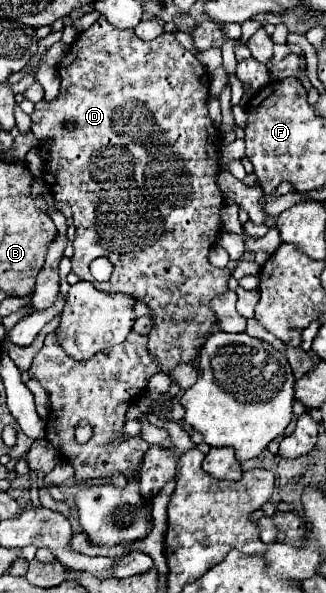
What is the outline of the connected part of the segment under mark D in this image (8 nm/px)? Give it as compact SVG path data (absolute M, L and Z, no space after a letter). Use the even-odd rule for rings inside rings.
M99 17L99 19L97 19L97 21L95 21L95 23L93 23L93 25L91 25L91 27L89 27L89 29L87 29L87 31L83 31L83 33L79 33L79 37L77 37L77 39L75 39L75 41L73 41L73 43L71 43L71 47L69 47L69 51L67 51L67 55L65 55L65 57L63 57L63 61L61 61L61 65L59 65L59 69L57 69L57 71L59 71L59 79L61 79L61 89L59 89L59 95L57 95L57 99L55 99L55 101L53 101L53 103L47 103L47 101L41 101L41 103L37 103L37 105L35 105L35 111L33 111L33 115L31 115L31 121L33 121L33 125L31 125L31 131L33 131L33 133L35 133L35 137L39 137L39 139L47 139L47 143L45 143L45 145L43 145L43 147L41 147L41 157L43 157L43 163L45 163L45 169L43 169L43 179L45 179L45 183L47 183L47 187L49 187L49 191L51 191L51 195L53 195L53 199L57 199L57 201L65 201L65 203L69 203L69 207L71 207L71 211L73 211L73 223L75 223L75 229L77 229L77 233L75 233L75 241L73 241L73 247L75 247L75 253L73 253L73 257L71 257L71 263L73 263L73 267L71 267L71 271L73 271L73 273L75 273L75 275L77 275L77 277L79 277L79 279L83 279L83 281L91 281L91 283L93 283L93 285L95 285L95 287L97 287L97 289L101 289L101 291L105 291L105 293L123 293L123 295L133 295L133 297L135 297L135 299L139 299L139 301L141 301L141 303L145 303L145 305L147 305L147 307L149 307L149 309L151 309L151 317L153 317L153 329L151 329L151 333L149 333L149 343L147 343L147 349L149 349L149 355L151 355L151 357L153 357L153 361L155 361L155 363L157 363L157 367L159 367L159 371L161 371L161 373L165 373L165 375L169 375L169 373L171 373L171 371L173 371L173 369L175 369L175 367L177 367L177 365L181 365L181 363L189 363L189 361L191 361L191 359L193 359L193 357L195 357L195 355L197 355L197 351L193 351L193 349L195 349L195 347L197 347L197 345L199 345L199 343L201 343L201 337L203 337L203 333L205 333L205 331L207 331L207 329L209 329L209 327L211 327L211 323L215 323L215 315L213 315L213 309L211 309L211 301L213 301L213 299L215 299L215 297L219 297L219 295L223 295L223 293L225 293L225 291L227 291L227 289L229 289L229 287L227 287L227 281L229 281L229 277L231 277L231 271L229 271L229 269L217 269L217 267L213 267L213 265L211 265L211 263L209 263L209 259L207 259L207 253L209 253L209 247L211 247L211 245L213 245L213 243L215 243L215 241L217 241L217 239L215 239L215 237L217 237L217 233L219 233L219 215L217 215L217 213L221 213L221 207L223 207L223 193L221 193L221 191L219 191L219 187L217 187L217 177L219 177L219 171L221 171L221 167L219 167L219 165L217 165L217 159L219 159L219 149L217 149L217 147L219 147L219 129L217 129L217 127L213 127L213 121L211 121L211 117L209 117L209 113L207 113L207 105L205 105L205 103L207 103L207 93L209 93L209 81L207 81L207 71L205 71L205 67L203 67L203 65L201 65L201 63L199 63L199 59L197 59L197 57L195 57L195 55L193 55L193 53L189 53L189 51L187 51L187 49L183 49L183 47L181 47L181 45L179 45L179 41L177 41L177 39L175 39L175 37L173 37L173 35L171 35L171 33L163 33L163 35L159 35L159 37L157 37L157 39L153 39L153 41L143 41L143 39L139 39L139 37L137 37L137 35L135 35L135 31L133 31L133 29L125 29L125 31L121 31L121 29L117 29L117 27L113 27L113 25L111 25L111 23L109 23L109 21L107 21L107 19L105 19L105 17ZM67 119L71 119L71 121L73 121L73 127L65 127L65 125L63 125L63 121L67 121ZM159 133L163 133L163 139L161 139L161 141L165 141L165 143L157 143L157 145L155 145L155 143L153 143L153 141L159 141L159 139L157 139L157 137L159 137ZM129 145L143 145L143 153L139 153L139 157L133 157L133 153L131 153L131 149L129 149ZM167 147L173 147L173 149L175 149L175 153L169 153L169 155L167 155L167 153L163 153L163 149L167 149ZM99 255L103 255L103 257L107 257L107 259L109 259L109 261L111 261L111 263L113 263L113 267L115 267L115 269L113 269L113 275L111 275L111 279L109 279L109 281L107 281L107 283L97 283L97 281L95 281L95 279L93 279L93 275L91 275L91 273L89 273L89 263L91 263L91 261L93 261L93 259L97 259L97 257L99 257Z

